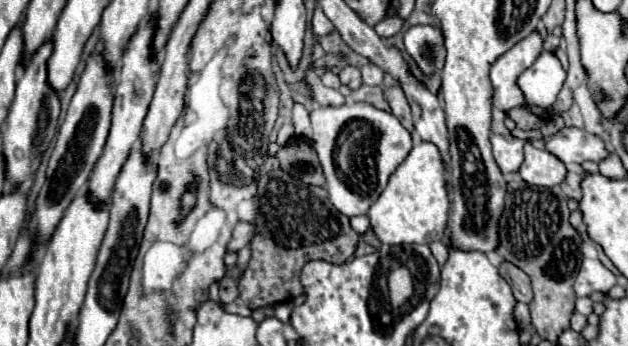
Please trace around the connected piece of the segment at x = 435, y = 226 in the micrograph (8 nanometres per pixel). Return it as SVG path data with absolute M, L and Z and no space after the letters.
M417 142L409 156L389 178L379 200L369 208L371 228L383 244L431 244L445 238L449 218L449 198L445 182L445 162L431 142Z

